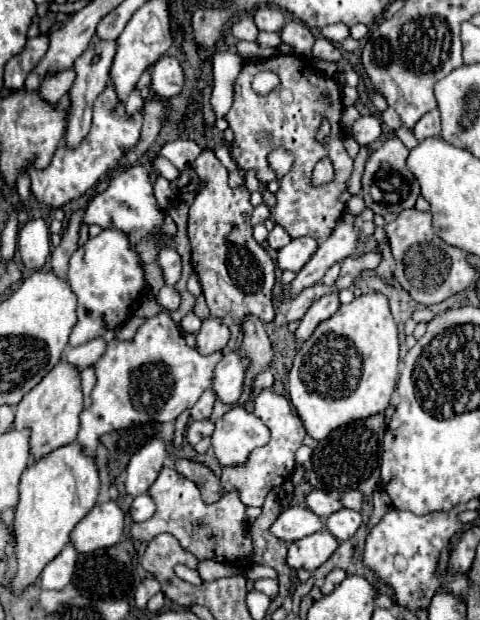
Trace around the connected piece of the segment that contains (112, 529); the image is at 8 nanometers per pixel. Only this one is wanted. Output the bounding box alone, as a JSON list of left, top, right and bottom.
[70,502,124,552]

